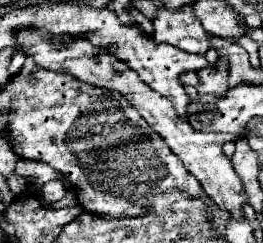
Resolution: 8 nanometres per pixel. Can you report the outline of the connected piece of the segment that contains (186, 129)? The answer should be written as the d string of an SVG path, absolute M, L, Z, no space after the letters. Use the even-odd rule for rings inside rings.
M23 27L23 31L17 33L17 39L19 39L19 45L17 49L25 51L27 55L33 57L33 61L39 65L39 67L45 67L45 69L53 69L53 71L65 71L65 73L71 73L73 77L85 81L85 83L91 83L95 87L107 87L107 89L115 89L119 91L121 95L125 95L129 99L129 103L143 115L143 119L149 123L149 127L161 135L165 139L165 143L169 145L169 149L185 163L187 171L191 175L195 175L199 179L199 183L203 185L205 193L225 211L231 211L237 219L243 215L243 209L241 205L247 203L247 195L243 191L243 183L241 179L237 177L237 173L233 171L233 165L231 161L223 155L221 147L223 143L227 141L235 141L237 137L235 135L227 135L227 133L203 133L203 131L195 131L189 123L181 121L171 105L169 99L165 99L163 95L159 95L157 91L153 91L151 87L147 87L147 83L143 83L135 71L131 71L123 61L119 61L115 55L91 45L89 41L81 39L81 41L73 41L71 45L63 47L63 49L57 49L51 45L49 41L49 35L41 35L41 33L35 33L35 31L27 31ZM101 53L101 59L95 61L93 55Z

